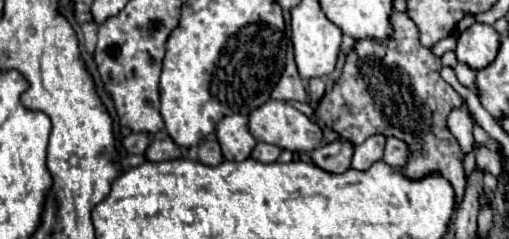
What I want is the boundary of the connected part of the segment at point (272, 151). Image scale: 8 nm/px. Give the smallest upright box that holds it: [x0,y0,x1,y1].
[251,143,281,163]

